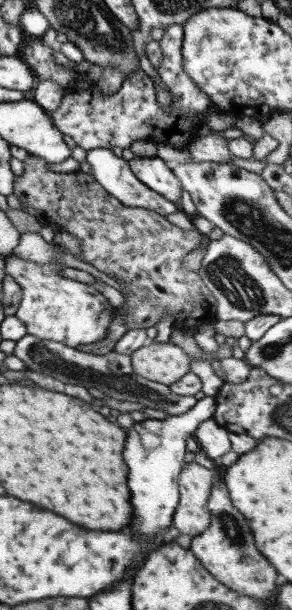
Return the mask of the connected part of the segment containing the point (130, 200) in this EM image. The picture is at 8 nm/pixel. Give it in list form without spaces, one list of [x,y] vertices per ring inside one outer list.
[[[94,148],[86,151],[85,159],[90,167],[90,174],[96,183],[99,183],[106,193],[113,195],[121,205],[126,207],[141,207],[157,213],[158,215],[172,215],[179,207],[171,201],[164,199],[155,191],[148,189],[146,185],[140,183],[130,171],[127,161],[121,157],[114,156],[111,150],[105,148]]]

